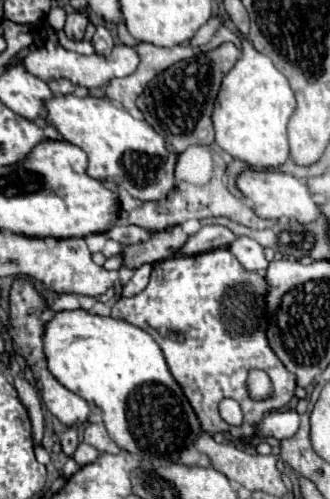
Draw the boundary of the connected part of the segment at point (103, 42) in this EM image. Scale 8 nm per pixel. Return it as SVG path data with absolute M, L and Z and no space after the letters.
M98 26L98 28L96 28L94 38L92 38L92 46L94 46L94 50L96 50L98 54L102 54L102 56L108 56L108 54L112 52L114 42L112 42L112 34L108 32L108 28L104 28L104 26Z

